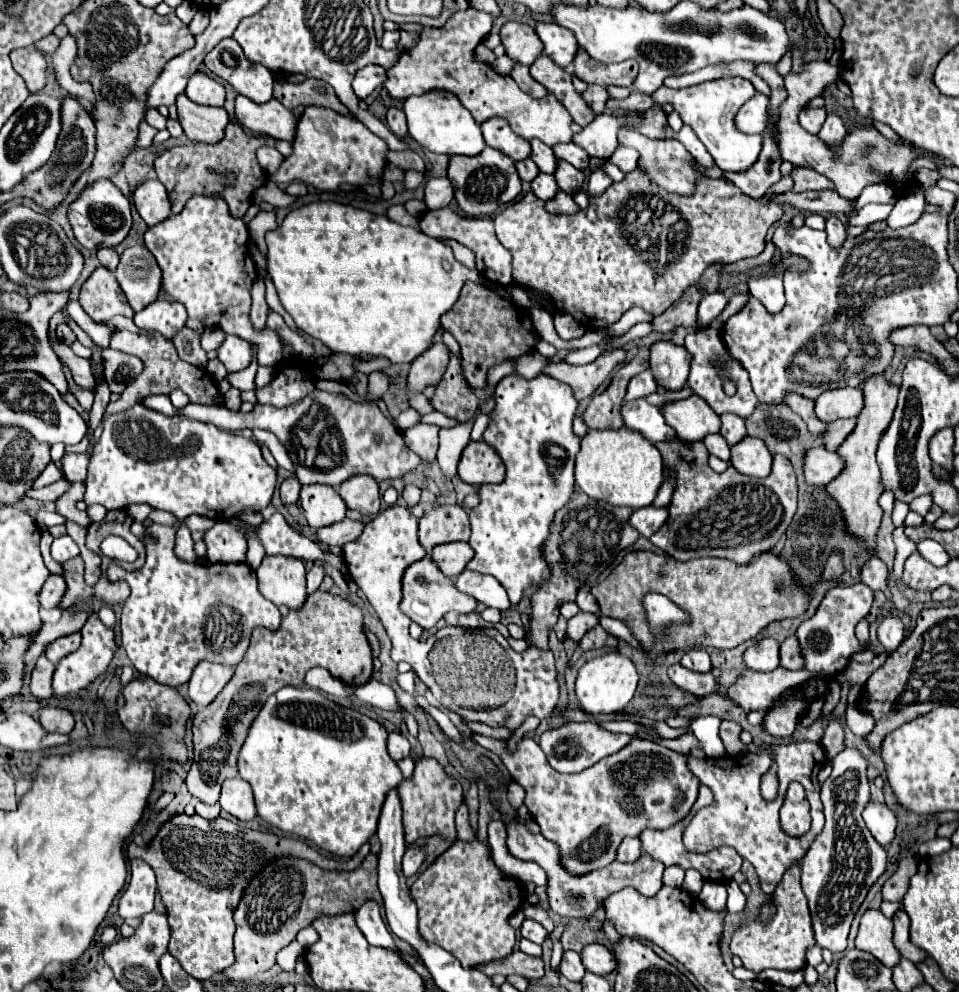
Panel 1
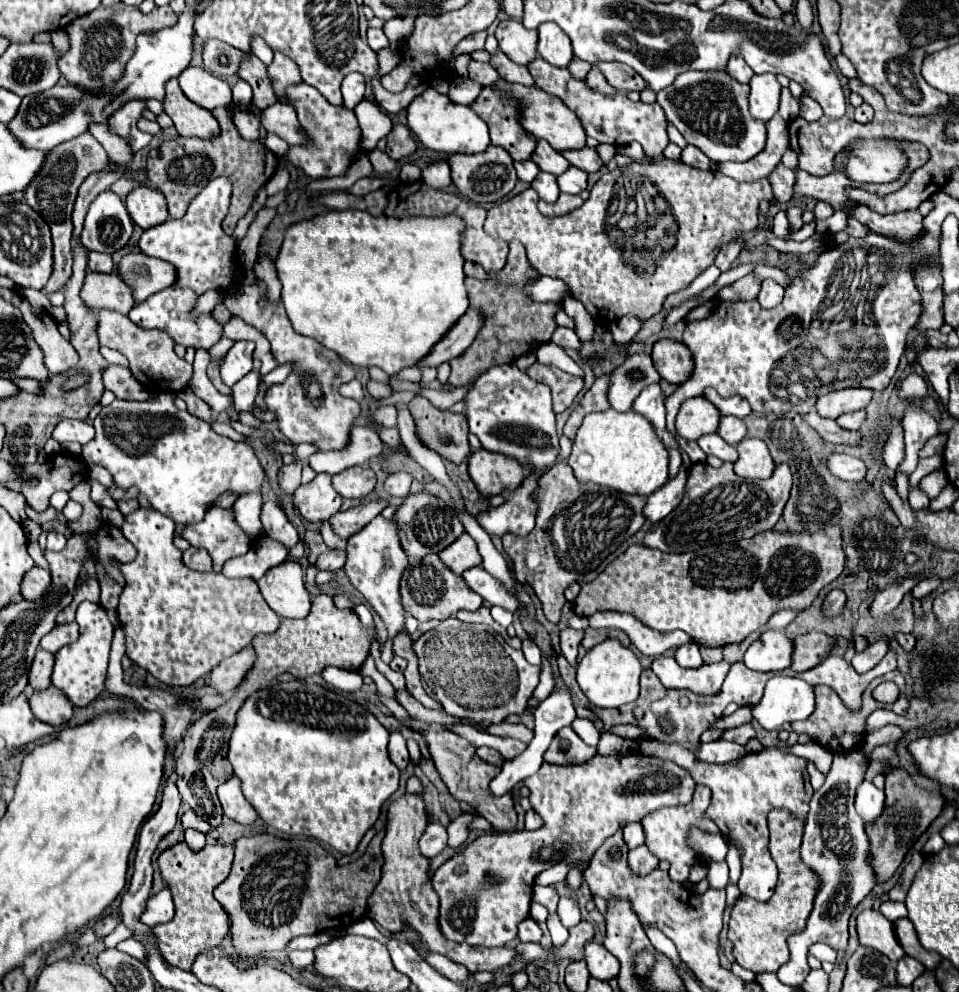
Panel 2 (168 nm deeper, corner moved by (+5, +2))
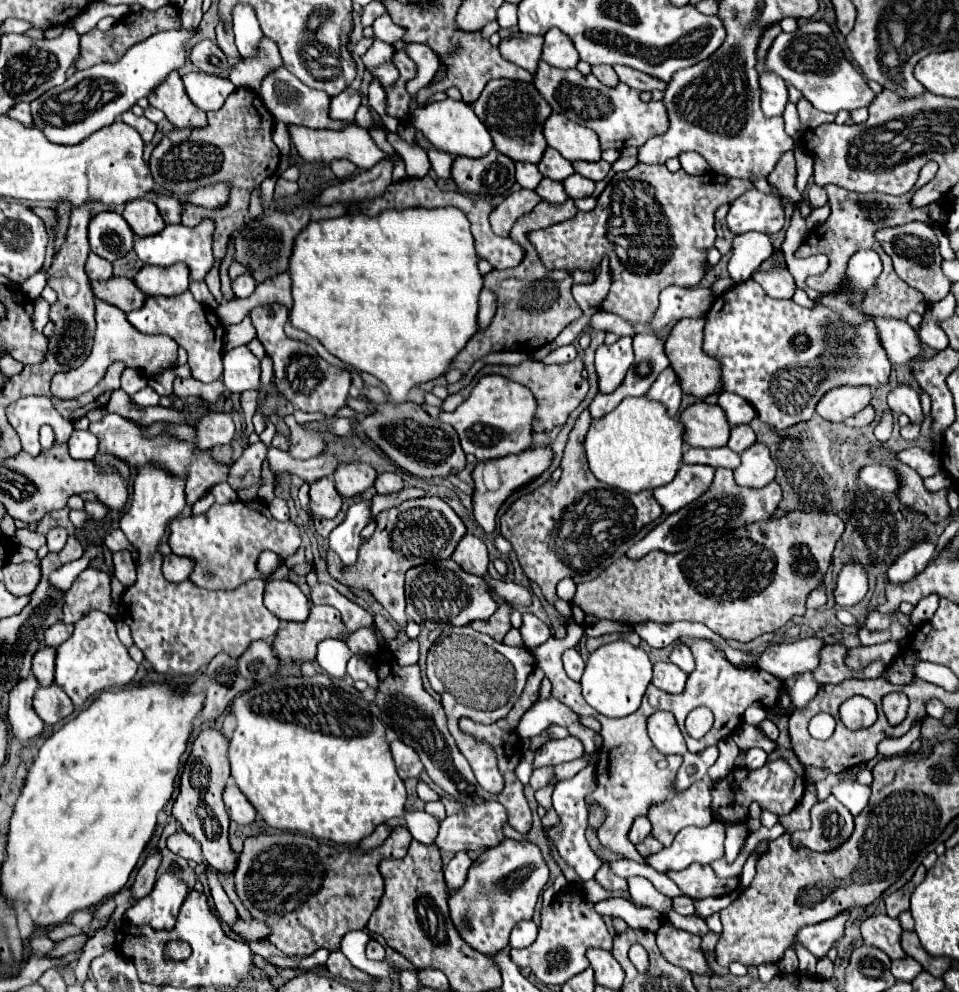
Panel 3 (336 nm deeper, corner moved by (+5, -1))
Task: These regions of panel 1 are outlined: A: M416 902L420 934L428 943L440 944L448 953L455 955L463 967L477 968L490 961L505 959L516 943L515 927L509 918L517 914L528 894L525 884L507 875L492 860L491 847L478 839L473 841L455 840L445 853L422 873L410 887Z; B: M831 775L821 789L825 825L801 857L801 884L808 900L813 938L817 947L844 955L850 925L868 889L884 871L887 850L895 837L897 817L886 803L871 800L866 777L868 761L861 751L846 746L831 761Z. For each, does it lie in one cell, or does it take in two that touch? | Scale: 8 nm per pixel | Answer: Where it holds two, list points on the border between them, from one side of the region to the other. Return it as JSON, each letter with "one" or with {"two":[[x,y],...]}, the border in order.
{"A":"one","B":{"two":[[870,799],[861,812],[863,822],[873,838],[885,849]]}}

